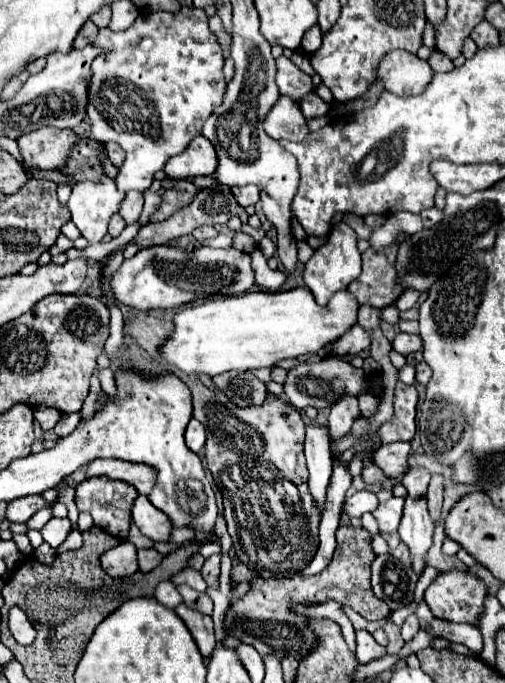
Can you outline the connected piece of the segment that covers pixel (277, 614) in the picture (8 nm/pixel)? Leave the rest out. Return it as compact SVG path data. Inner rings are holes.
M342 526L336 532L336 552L326 570L316 576L296 574L292 578L260 578L256 576L250 582L250 590L234 600L224 616L224 632L244 644L250 644L258 650L260 656L276 654L278 658L294 656L296 660L304 658L314 646L316 638L306 628L306 620L288 610L290 602L324 602L336 600L346 606L356 608L358 612L366 612L366 620L382 620L388 618L390 608L380 598L374 598L370 590L370 564L376 558L370 546L370 534L362 528L346 528Z

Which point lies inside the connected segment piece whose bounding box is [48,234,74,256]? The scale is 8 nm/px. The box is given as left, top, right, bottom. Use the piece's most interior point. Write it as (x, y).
(62, 244)

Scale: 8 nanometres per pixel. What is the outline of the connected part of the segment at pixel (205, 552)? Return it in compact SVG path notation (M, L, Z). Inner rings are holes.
M197 540L192 542L198 545L199 554L201 554L205 559L213 554L221 554L221 545L218 542L200 543Z

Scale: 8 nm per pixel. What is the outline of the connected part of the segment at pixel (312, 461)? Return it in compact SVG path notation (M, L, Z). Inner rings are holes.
M316 424L306 426L304 454L306 454L308 472L310 472L308 488L320 514L324 510L326 490L330 486L330 474L332 474L332 464L334 464L334 458L330 454L330 438L326 434L328 430L324 426L316 426Z

